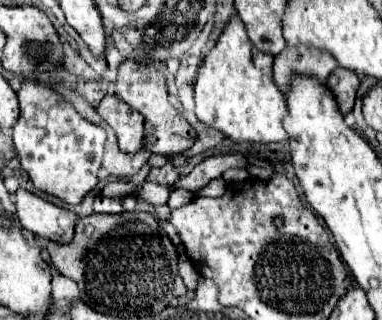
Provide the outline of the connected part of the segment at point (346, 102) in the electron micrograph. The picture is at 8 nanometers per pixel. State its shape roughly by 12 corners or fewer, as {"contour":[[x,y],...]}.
{"contour":[[335,68],[327,82],[339,110],[353,110],[359,78],[347,68]]}

